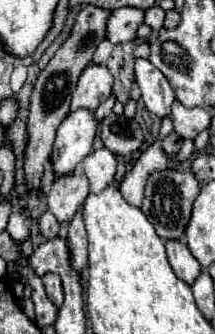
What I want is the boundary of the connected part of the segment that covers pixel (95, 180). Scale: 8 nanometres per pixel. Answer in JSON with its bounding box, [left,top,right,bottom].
[83,148,117,194]

